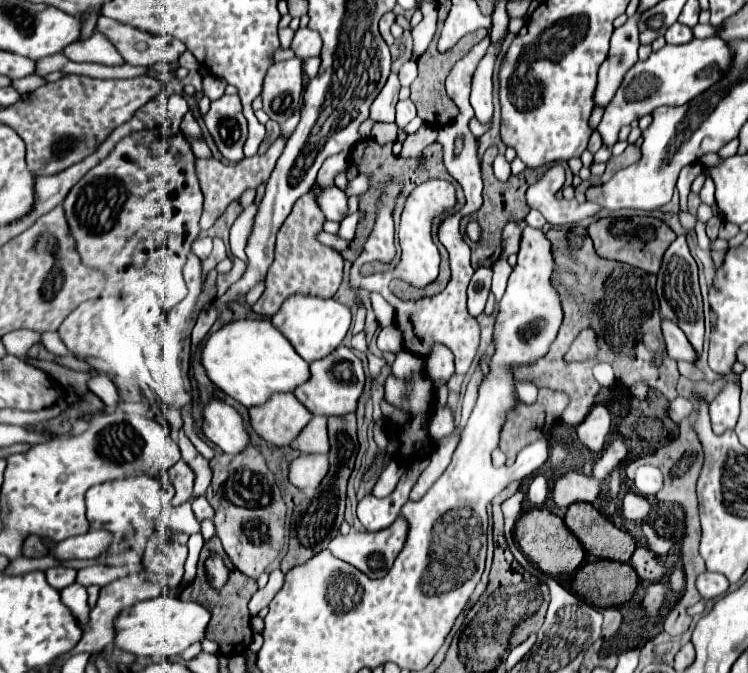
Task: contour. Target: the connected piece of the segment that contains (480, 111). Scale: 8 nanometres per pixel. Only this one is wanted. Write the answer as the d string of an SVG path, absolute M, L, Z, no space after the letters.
M490 46L488 54L482 58L482 62L476 68L476 74L472 78L472 108L476 112L476 118L480 124L488 124L492 120L492 72L494 62L500 46Z

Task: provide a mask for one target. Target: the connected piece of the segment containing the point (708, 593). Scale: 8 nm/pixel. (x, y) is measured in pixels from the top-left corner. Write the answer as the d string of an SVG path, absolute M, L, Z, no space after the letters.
M704 572L698 576L696 580L696 586L698 586L698 592L702 594L704 600L712 600L712 598L718 598L722 596L722 588L728 588L730 582L726 580L724 574L712 574L712 572Z

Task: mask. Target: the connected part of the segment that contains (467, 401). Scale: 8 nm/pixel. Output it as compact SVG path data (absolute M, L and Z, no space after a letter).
M478 365L475 372L472 375L472 378L467 386L466 392L463 397L462 415L460 423L457 427L457 430L459 432L463 431L464 426L466 425L467 420L469 418L469 415L472 409L474 408L478 396L478 388L482 382L483 377L484 374L480 369L480 366Z

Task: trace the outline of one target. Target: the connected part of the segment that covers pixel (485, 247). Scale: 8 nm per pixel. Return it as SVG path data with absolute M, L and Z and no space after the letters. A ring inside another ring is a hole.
M492 146L492 148L486 150L486 154L484 154L484 158L482 158L482 180L484 180L484 192L482 192L484 204L482 204L482 208L480 208L476 214L464 217L460 223L460 231L470 248L472 248L472 266L474 266L474 268L492 266L492 264L500 258L500 254L502 254L502 228L504 228L508 222L512 222L512 220L524 220L526 218L531 209L527 205L526 200L524 200L524 192L526 192L526 188L528 188L532 182L536 182L536 180L552 166L550 164L538 169L526 168L524 174L520 174L520 176L510 176L506 182L500 182L500 180L494 176L492 168L492 163L497 155L497 147ZM470 220L476 220L482 229L482 235L478 242L472 242L466 235L465 229Z

